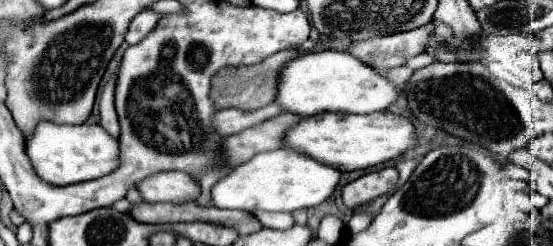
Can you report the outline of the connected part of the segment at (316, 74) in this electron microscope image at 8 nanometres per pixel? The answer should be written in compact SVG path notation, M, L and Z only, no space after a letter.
M315 51L289 61L279 73L277 103L291 113L311 117L317 113L377 113L387 111L399 99L399 89L377 69L361 63L351 53Z

